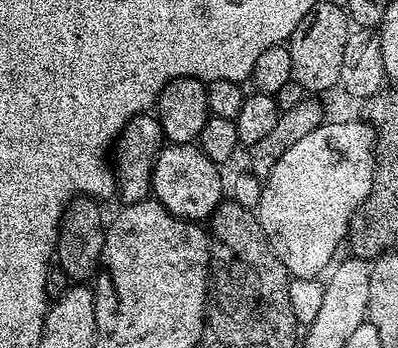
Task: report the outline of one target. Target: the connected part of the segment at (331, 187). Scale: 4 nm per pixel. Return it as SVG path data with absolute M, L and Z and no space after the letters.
M325 120L321 126L304 136L303 140L296 141L283 153L270 174L263 178L261 199L255 209L257 222L263 228L273 254L279 256L292 277L316 278L324 275L338 257L337 249L343 246L349 233L349 221L353 219L353 214L361 207L363 200L367 200L373 187L374 137L374 127L368 121Z

